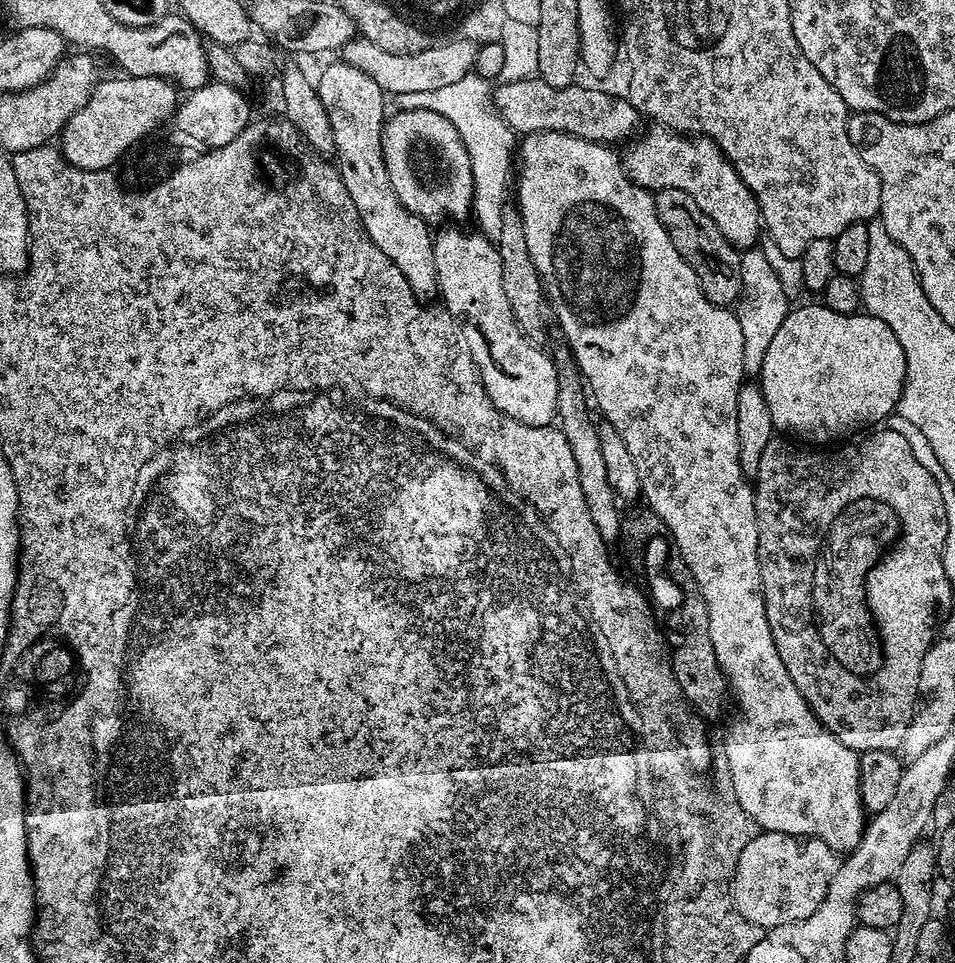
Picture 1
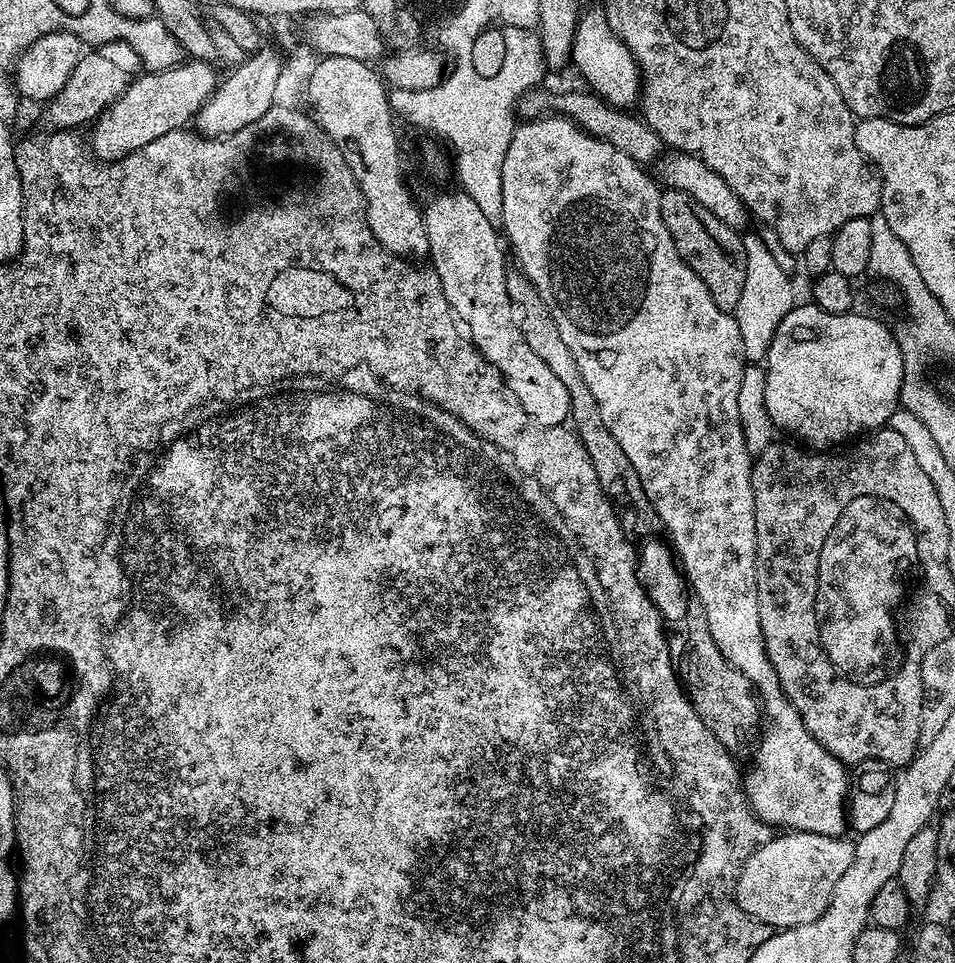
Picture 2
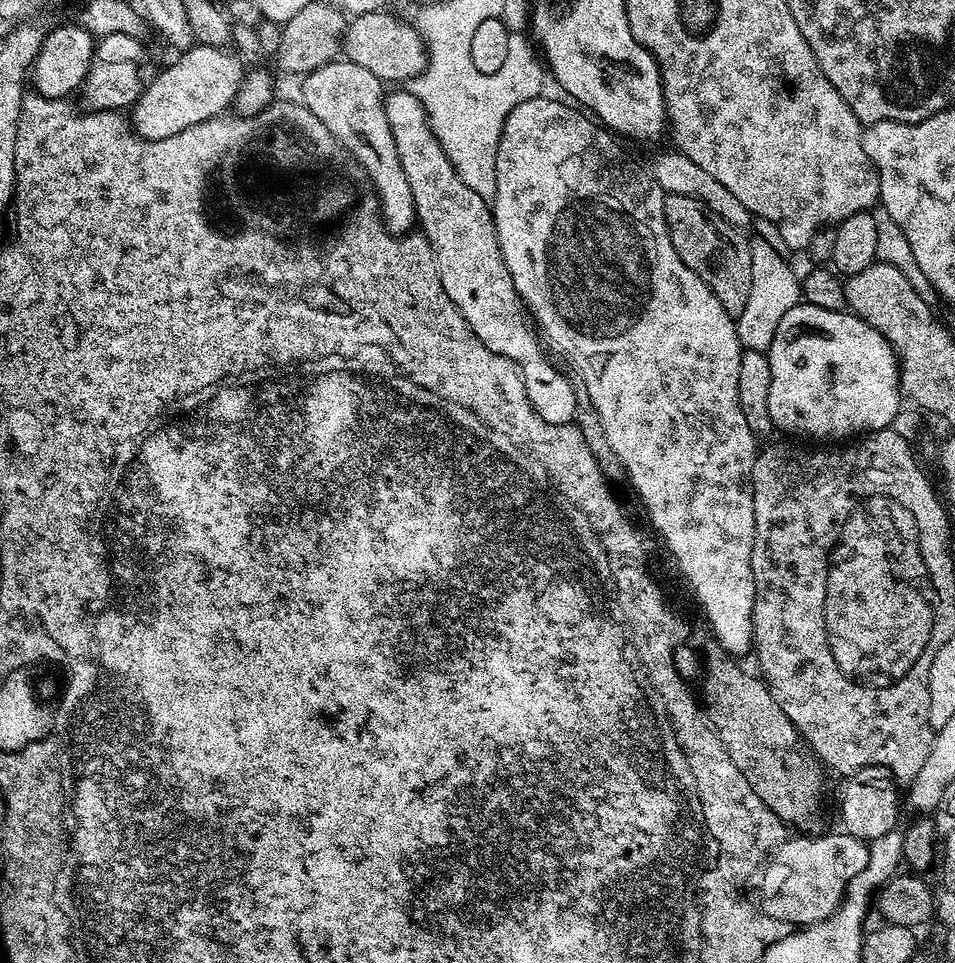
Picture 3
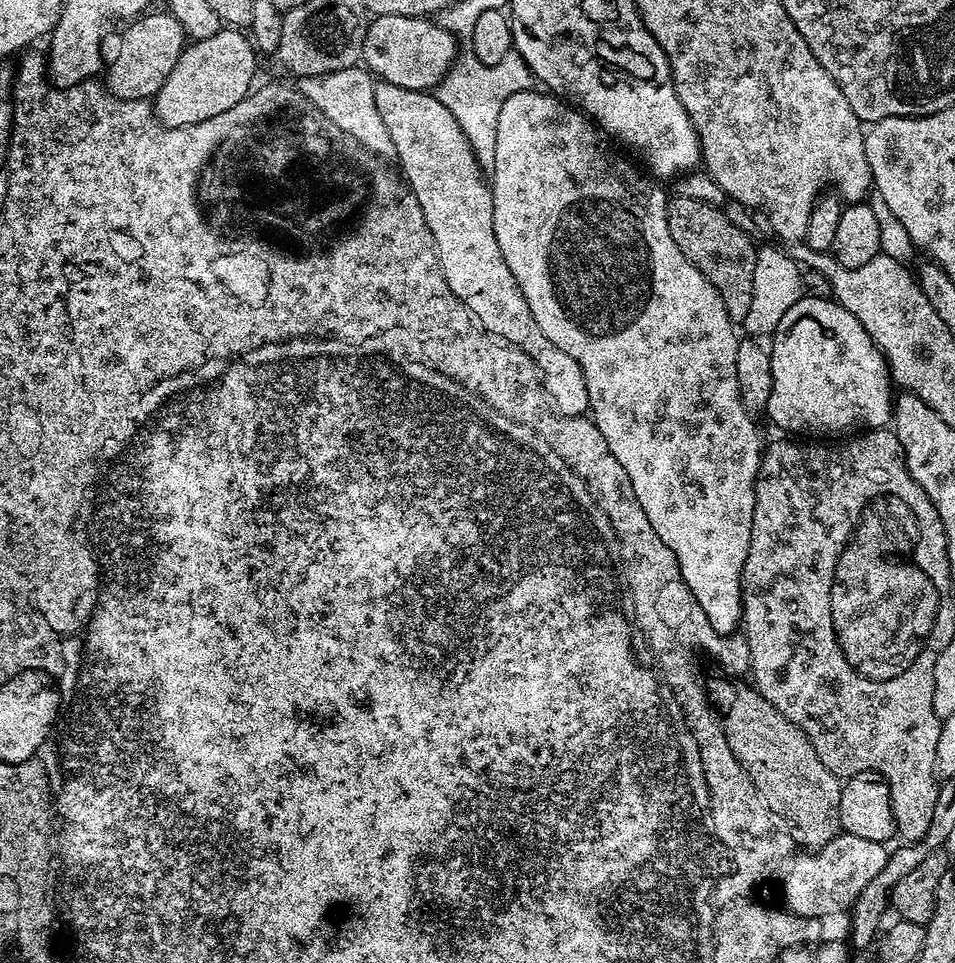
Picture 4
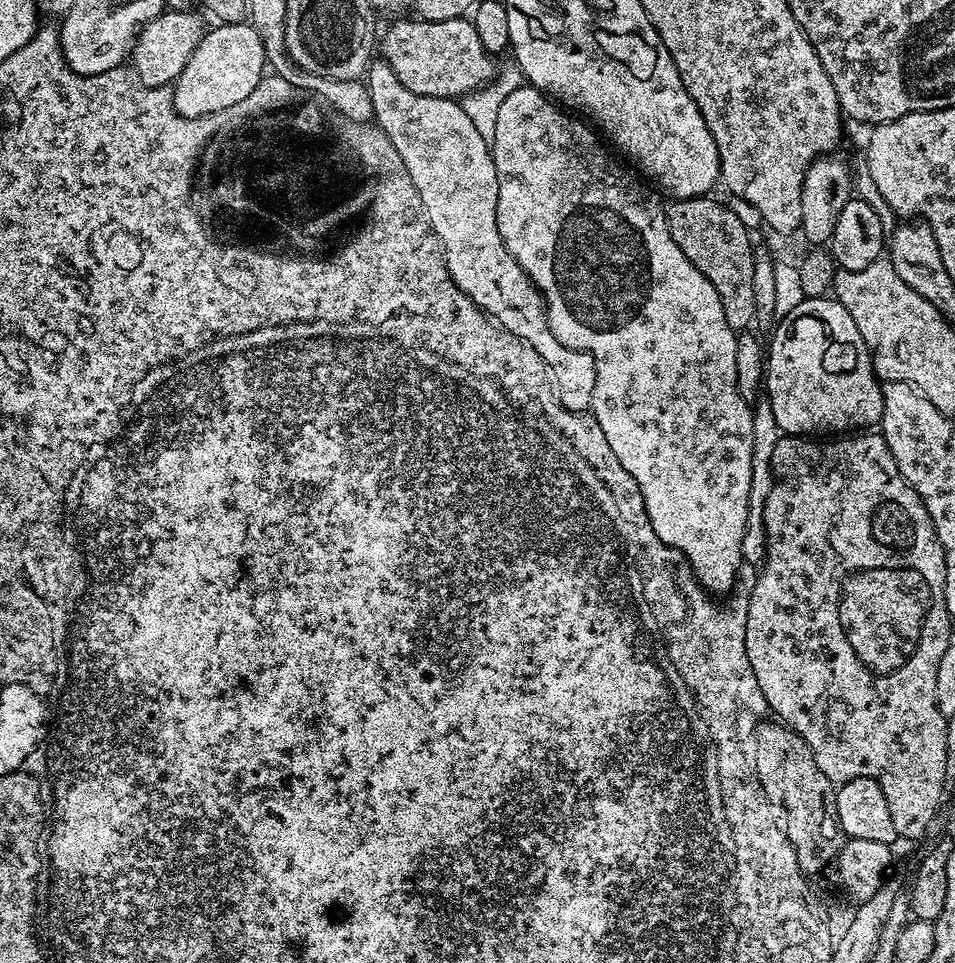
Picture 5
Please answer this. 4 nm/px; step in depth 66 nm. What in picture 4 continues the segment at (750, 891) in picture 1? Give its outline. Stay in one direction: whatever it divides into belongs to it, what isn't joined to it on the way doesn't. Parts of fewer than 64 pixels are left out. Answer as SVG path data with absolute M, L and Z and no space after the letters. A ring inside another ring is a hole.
M844 832L826 846L800 854L804 856L797 855L786 868L788 877L784 880L783 907L809 918L847 913L858 894L862 894L864 887L876 877L882 866L886 866L888 853L885 845L870 842L867 838L854 838L854 834Z

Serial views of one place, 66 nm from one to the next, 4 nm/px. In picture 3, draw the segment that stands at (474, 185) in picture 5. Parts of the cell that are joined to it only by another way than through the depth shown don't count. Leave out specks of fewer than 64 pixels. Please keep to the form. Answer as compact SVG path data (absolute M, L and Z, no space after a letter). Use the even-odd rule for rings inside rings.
M405 90L389 91L384 97L384 109L394 134L394 146L398 146L402 170L406 170L406 182L410 182L410 190L414 194L419 231L434 250L446 294L454 306L460 308L470 330L474 330L487 348L494 350L494 354L510 358L519 366L524 376L524 389L536 413L551 424L573 423L576 403L572 380L564 377L544 357L536 341L537 333L527 328L529 317L506 270L489 201L483 200L462 182L438 138L432 133L427 112L418 98Z

